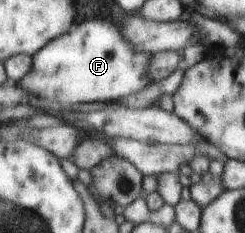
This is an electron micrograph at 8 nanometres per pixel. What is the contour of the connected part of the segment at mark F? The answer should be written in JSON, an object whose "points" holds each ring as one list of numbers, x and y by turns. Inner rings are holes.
{"points":[[90,20,75,25,69,33,50,41,39,53,32,56,32,70,22,76,16,86,26,90,26,94,32,98,38,98,48,104,63,104,78,106,78,104,106,104,109,101,118,101,120,98,136,94,140,90,148,88,152,80,146,76,150,64,150,54,138,52,122,38,120,28,110,20]]}

